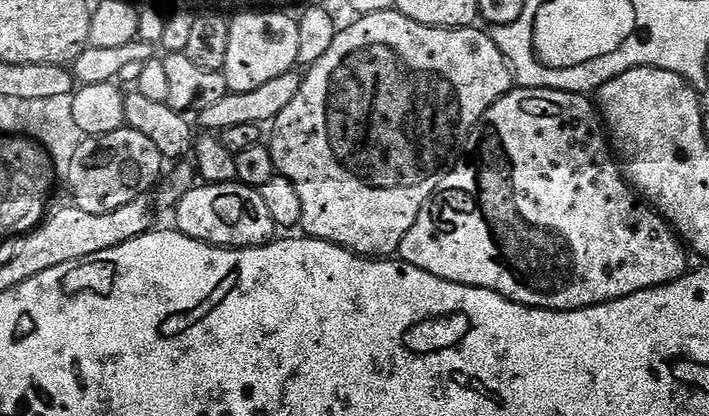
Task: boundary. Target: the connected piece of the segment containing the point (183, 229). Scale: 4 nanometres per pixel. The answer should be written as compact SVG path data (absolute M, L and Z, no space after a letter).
M239 182L197 183L176 203L174 215L175 231L216 248L259 248L269 243L278 232L260 191Z

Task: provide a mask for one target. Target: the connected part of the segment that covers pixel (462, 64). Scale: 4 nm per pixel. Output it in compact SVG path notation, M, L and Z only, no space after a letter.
M389 10L386 12L375 12L369 16L360 16L356 18L356 21L354 21L349 28L341 27L339 31L337 31L334 42L330 42L330 50L326 50L326 54L322 54L322 58L318 58L318 62L307 69L308 77L305 75L303 79L301 79L300 88L294 94L294 102L290 102L290 106L286 106L286 110L282 110L282 114L278 114L276 119L272 121L270 125L272 141L267 141L266 144L272 155L272 161L274 162L277 173L281 176L285 176L294 186L294 190L298 190L298 202L302 202L302 214L300 215L299 227L301 229L304 228L303 235L305 237L336 244L339 248L345 248L347 252L356 253L357 256L392 258L399 253L402 238L406 238L406 234L410 234L410 226L414 226L414 222L418 222L418 214L422 210L422 206L432 197L434 190L438 190L440 177L452 167L454 157L457 155L458 149L463 145L464 141L467 140L468 133L471 132L473 126L480 121L482 114L486 114L486 110L490 110L490 106L494 106L494 102L501 100L503 96L511 92L514 87L514 77L512 69L508 66L508 59L502 54L502 50L498 45L492 41L491 35L489 35L487 31L479 32L478 29L479 27L476 26L470 28L428 28L424 24L419 24L410 18L406 18L400 12Z

